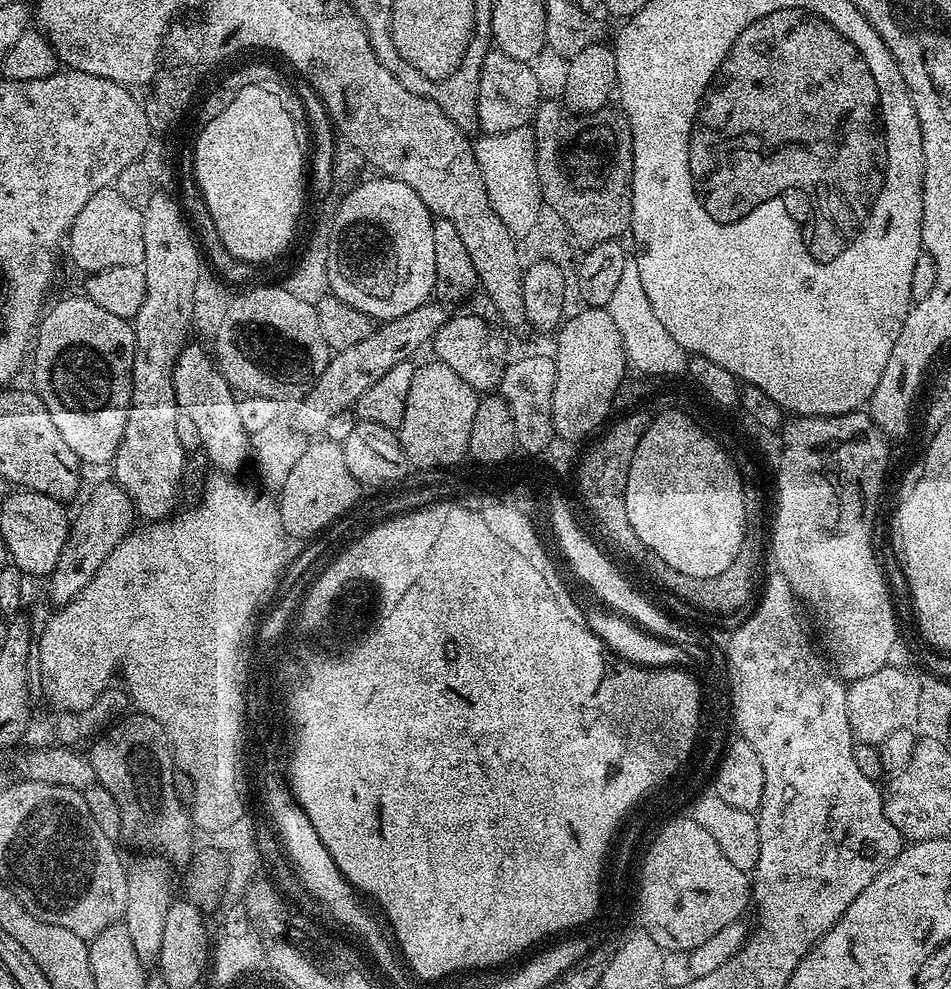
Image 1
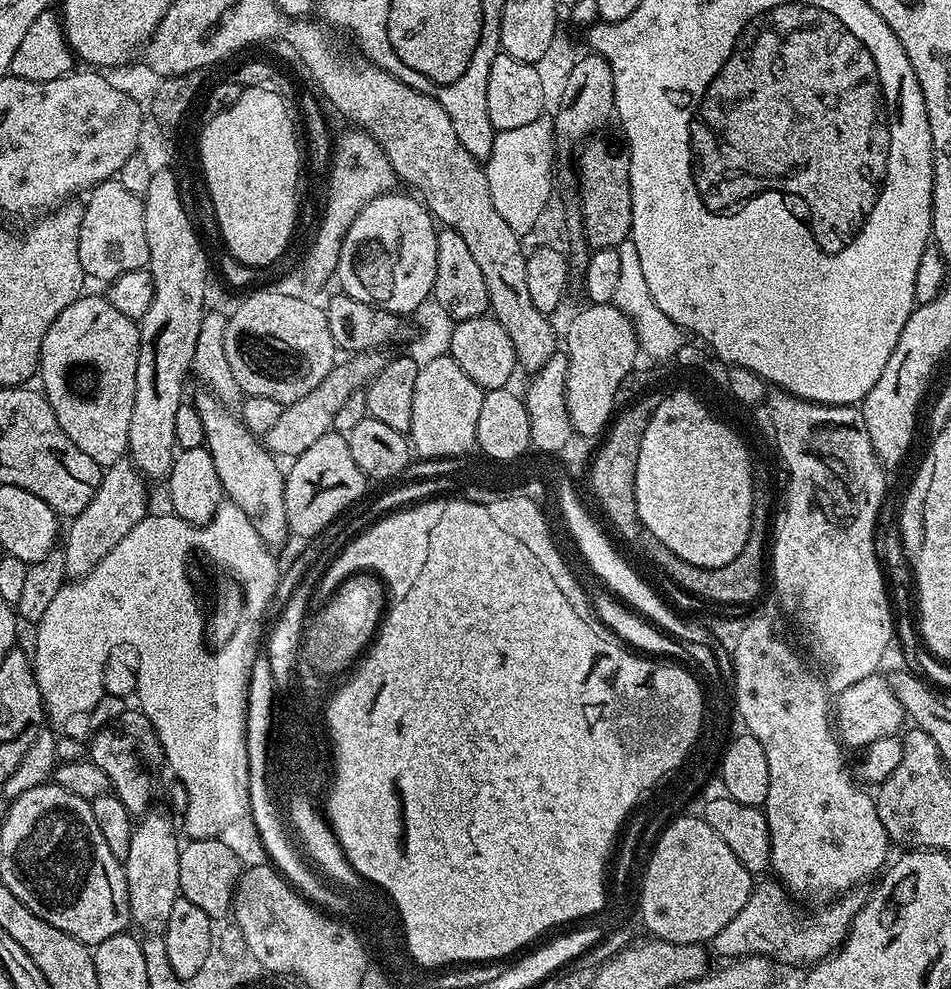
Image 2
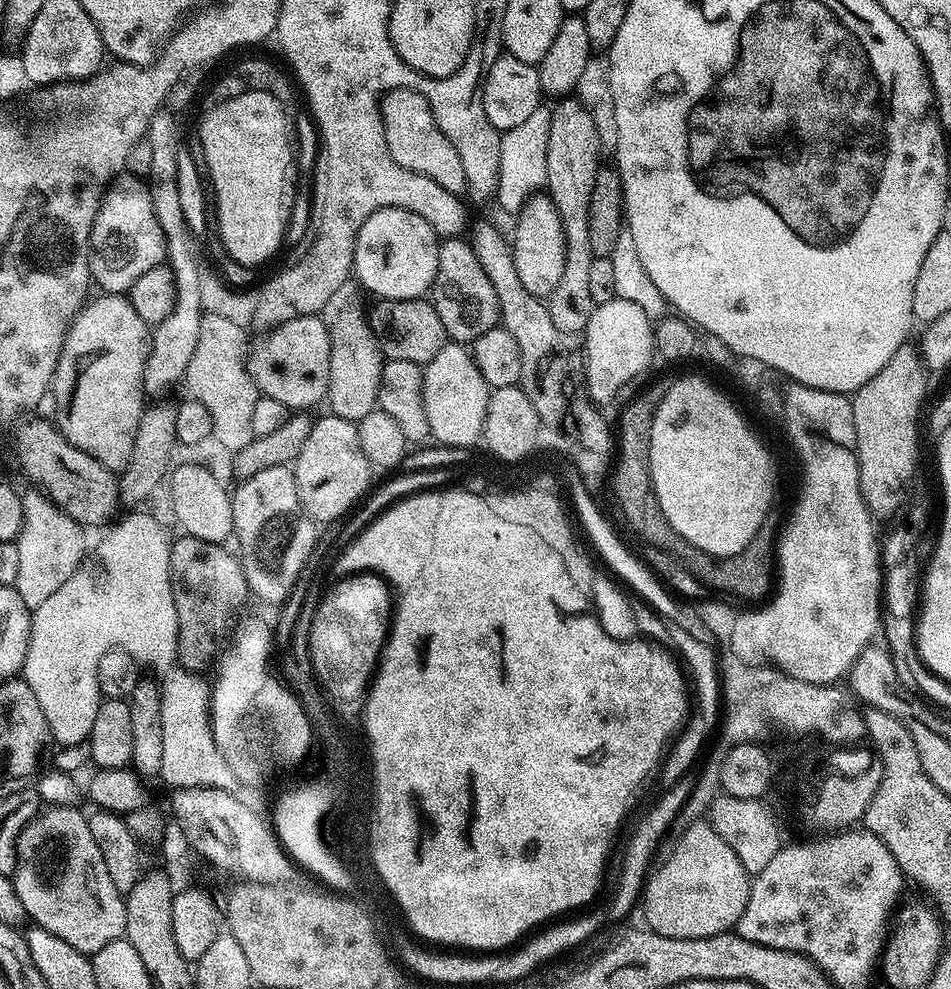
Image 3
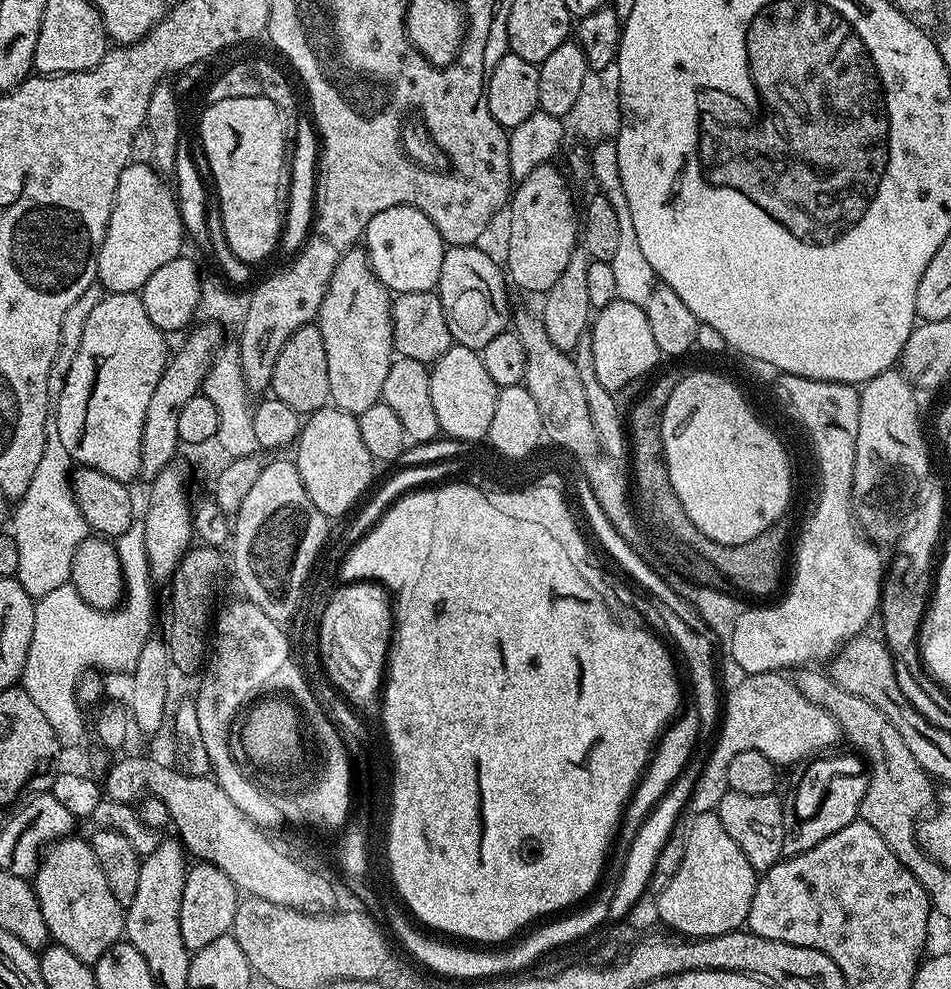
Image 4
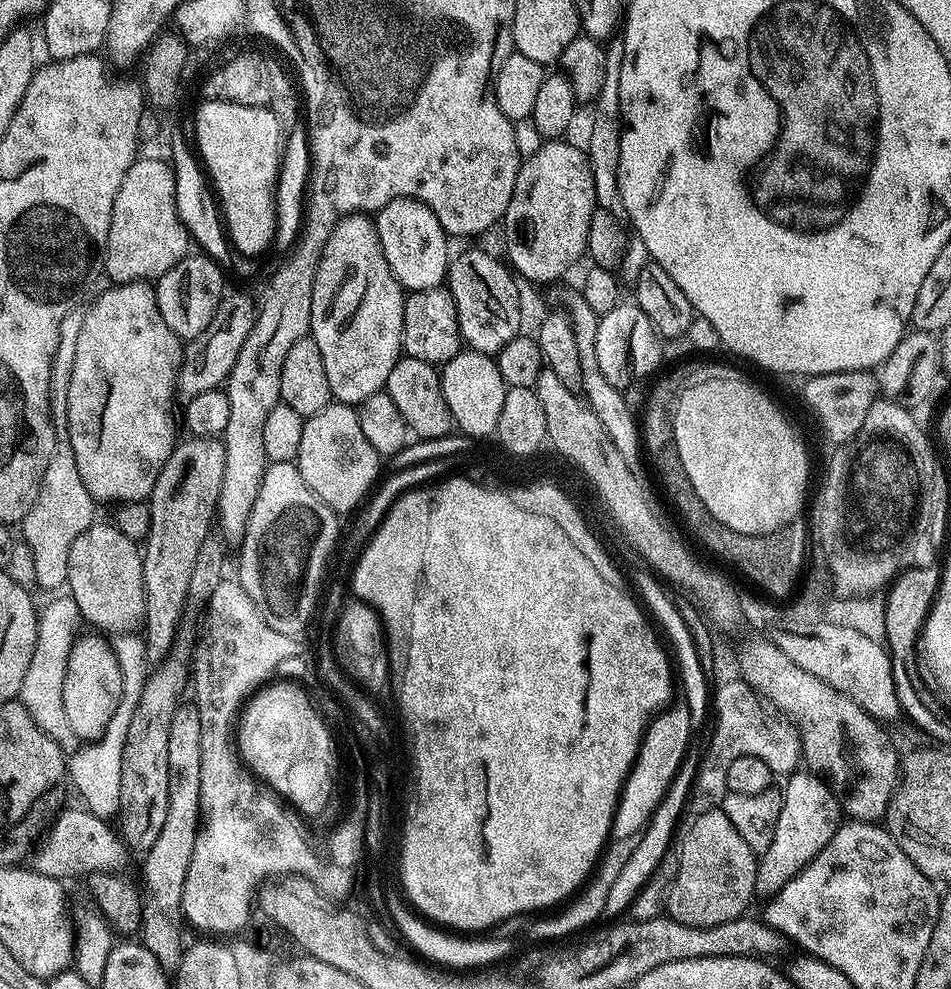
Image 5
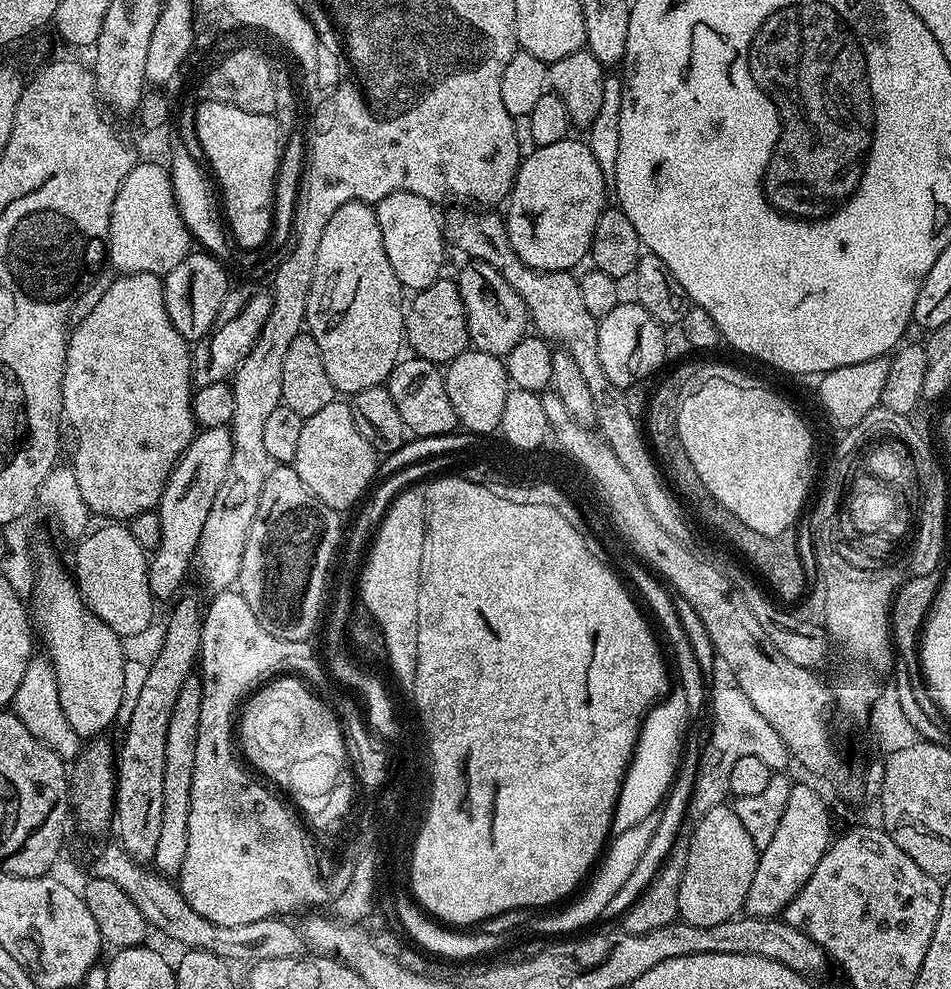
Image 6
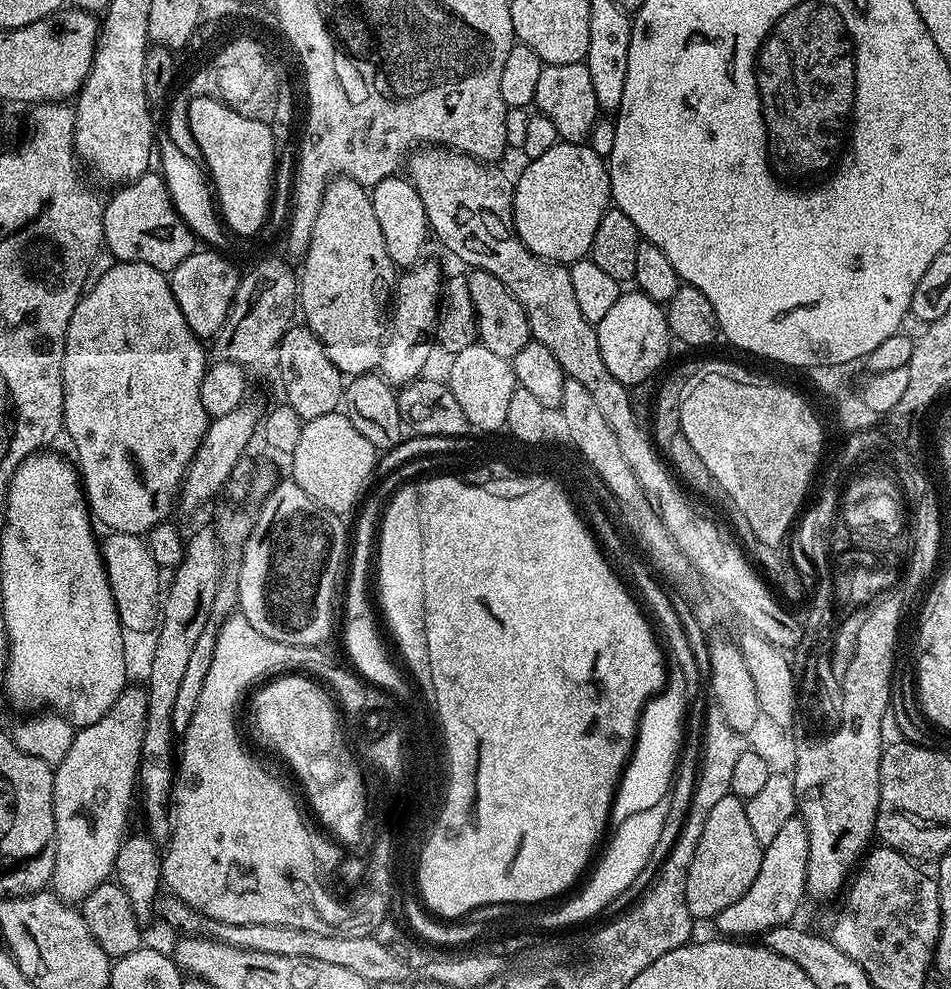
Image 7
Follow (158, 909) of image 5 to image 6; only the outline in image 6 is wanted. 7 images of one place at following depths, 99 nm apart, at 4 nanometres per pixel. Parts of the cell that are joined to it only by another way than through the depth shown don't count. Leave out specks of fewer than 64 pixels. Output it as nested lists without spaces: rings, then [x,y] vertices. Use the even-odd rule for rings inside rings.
[[[193,674],[186,678],[186,682],[182,682],[182,690],[178,690],[178,702],[174,702],[174,710],[170,713],[170,726],[166,726],[166,771],[162,777],[162,827],[160,837],[158,838],[158,846],[154,846],[154,858],[151,863],[154,865],[155,871],[161,876],[169,878],[179,877],[182,870],[182,862],[186,862],[186,842],[188,841],[188,831],[190,830],[190,782],[194,782],[194,752],[198,747],[198,718],[202,714],[202,681],[199,675]]]

